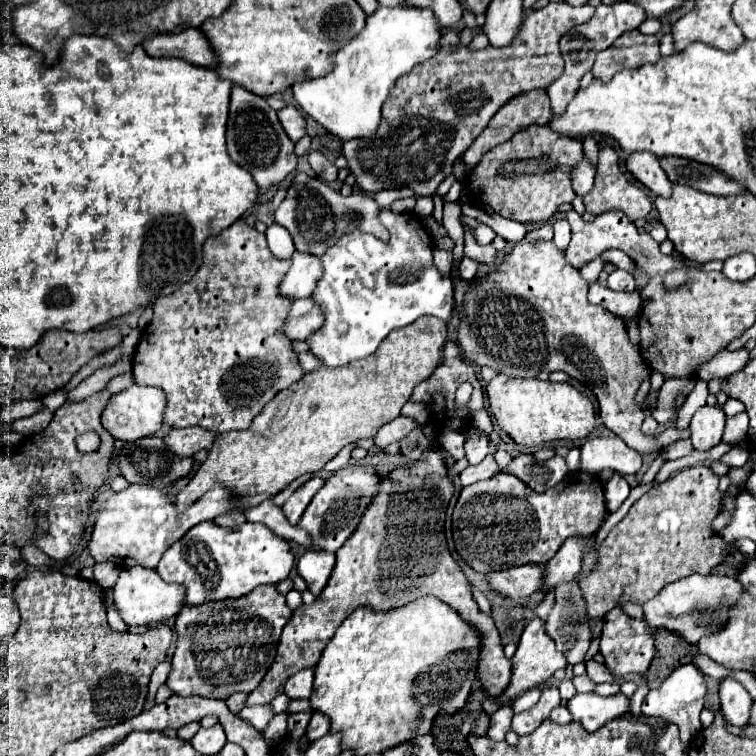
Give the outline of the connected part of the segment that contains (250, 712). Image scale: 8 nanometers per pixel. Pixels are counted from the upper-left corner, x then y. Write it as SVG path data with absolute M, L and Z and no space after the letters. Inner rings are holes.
M266 704L266 706L252 706L252 708L242 708L238 714L236 714L240 720L244 722L250 722L258 732L264 732L268 722L276 716L272 706Z

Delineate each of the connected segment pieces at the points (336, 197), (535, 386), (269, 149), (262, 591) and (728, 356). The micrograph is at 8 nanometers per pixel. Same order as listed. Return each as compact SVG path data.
M298 172L290 182L286 198L274 212L274 222L284 226L290 232L298 252L322 256L332 244L336 244L338 238L356 230L376 234L381 240L388 242L390 235L388 230L384 230L384 226L380 226L378 212L380 208L376 206L372 196L352 194L344 198L340 192L330 188L324 180L312 178L306 172Z
M506 374L494 376L486 386L490 412L498 426L518 444L536 446L550 440L576 440L594 430L594 406L586 394L578 392L568 382L542 382L538 378L508 378Z
M240 86L232 88L226 142L228 142L230 158L254 176L260 190L266 190L266 188L282 182L296 168L296 162L298 162L298 158L294 154L294 142L286 136L286 132L276 116L276 110L272 110L268 106L264 96L252 94Z
M272 584L258 586L250 594L240 598L210 602L208 606L194 606L194 608L184 606L176 616L176 624L174 624L178 642L172 658L172 672L166 680L168 688L180 696L206 696L220 700L226 700L238 690L252 692L264 678L268 666L274 662L280 632L290 620L290 614L292 610L286 606L284 596Z
M740 348L740 350L722 350L716 358L712 358L710 362L706 362L700 372L696 370L696 376L702 378L702 380L712 380L712 378L718 378L718 376L730 376L738 370L742 370L748 362L748 350L746 348Z

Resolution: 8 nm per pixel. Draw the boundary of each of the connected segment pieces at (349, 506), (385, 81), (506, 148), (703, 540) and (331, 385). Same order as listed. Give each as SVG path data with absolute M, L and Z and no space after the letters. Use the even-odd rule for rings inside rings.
M350 464L338 472L334 472L326 484L318 490L318 494L312 498L308 504L306 512L302 514L298 528L308 532L312 550L326 550L326 552L336 552L346 538L352 534L356 528L356 522L360 520L360 514L364 512L364 506L368 506L372 494L376 492L378 486L378 474L370 466L358 466Z
M380 6L366 18L362 32L332 54L334 70L330 74L292 84L294 100L326 132L338 136L340 140L372 138L380 126L382 106L388 100L394 82L416 64L432 58L438 42L440 26L436 26L432 10L412 6Z
M548 126L520 128L510 140L488 150L466 178L466 196L472 206L488 206L496 214L522 224L548 222L558 208L576 198L572 170L582 160L582 142L560 138Z
M684 468L666 482L652 486L608 532L600 548L598 568L580 580L588 614L602 618L626 600L634 604L646 602L674 580L690 574L710 574L736 548L736 542L726 544L710 530L710 522L720 508L720 498L718 476L710 468Z
M424 316L412 322L408 328L400 328L388 334L388 338L378 346L376 354L372 354L366 360L356 360L340 368L322 366L314 372L306 372L290 388L278 392L252 420L250 428L240 432L236 430L218 434L216 442L208 450L206 462L200 464L194 476L190 476L188 486L184 486L178 492L176 496L178 510L188 508L194 502L194 498L200 498L216 480L232 488L234 494L238 496L246 498L276 496L292 480L322 470L324 464L332 460L346 444L352 444L358 438L374 438L374 434L382 424L392 422L394 418L400 416L400 410L410 400L414 386L426 380L440 366L444 344L446 344L446 322L436 316Z

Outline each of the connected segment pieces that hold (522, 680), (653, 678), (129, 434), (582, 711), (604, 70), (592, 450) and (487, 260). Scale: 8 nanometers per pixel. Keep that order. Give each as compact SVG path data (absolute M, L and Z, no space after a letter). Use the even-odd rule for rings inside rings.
M534 618L534 620L524 628L522 638L520 638L520 644L518 644L518 650L516 650L516 654L512 656L512 682L510 682L508 692L502 694L502 696L496 698L496 700L492 700L492 698L484 700L482 706L486 708L488 714L492 714L502 702L506 702L506 700L510 700L510 698L514 698L514 696L518 696L518 694L522 694L522 692L526 692L526 690L530 690L530 688L542 684L542 682L546 682L558 668L566 668L566 664L568 664L568 662L566 662L564 654L556 650L554 640L546 634L544 622L542 622L540 618Z
M666 628L656 630L656 662L648 668L648 686L656 688L678 666L692 662L696 646L684 642L684 638Z
M132 384L130 388L110 396L108 406L102 412L102 426L116 438L116 440L126 440L132 442L136 438L144 438L144 436L152 436L160 424L162 424L162 412L166 406L166 398L164 392L160 388L154 386L140 386L140 384Z
M594 692L588 694L576 694L568 702L568 710L572 714L572 720L580 724L586 732L596 732L606 722L620 718L628 712L628 698L624 694L618 696L598 696Z
M640 30L624 32L610 48L596 56L592 74L600 80L612 78L616 70L628 66L642 66L644 62L656 62L660 58L660 40L654 34L642 34Z
M592 436L584 442L584 446L580 448L582 456L580 456L580 470L584 472L590 472L590 474L596 474L604 468L610 468L610 470L616 470L618 474L636 474L640 470L640 464L642 464L642 456L628 448L622 438L618 436Z
M464 228L464 234L466 234L466 248L464 248L464 254L478 260L478 262L484 262L484 264L494 264L494 256L496 256L496 250L494 248L482 248L476 244L476 240L472 238L472 232L468 228Z

